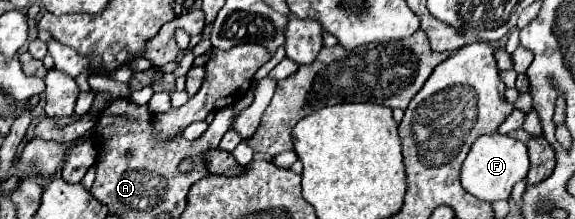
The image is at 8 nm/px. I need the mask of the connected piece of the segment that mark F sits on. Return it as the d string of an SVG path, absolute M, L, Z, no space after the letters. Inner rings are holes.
M482 135L472 143L472 149L468 153L468 157L462 163L462 171L460 171L460 179L462 179L462 187L482 199L482 201L498 201L498 199L508 199L512 187L522 181L526 177L530 169L530 161L528 161L528 147L508 135Z

